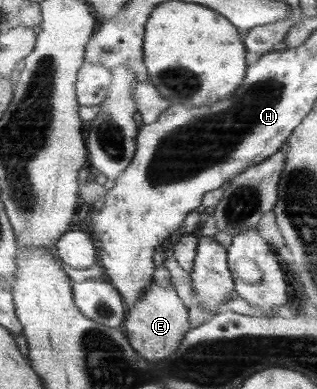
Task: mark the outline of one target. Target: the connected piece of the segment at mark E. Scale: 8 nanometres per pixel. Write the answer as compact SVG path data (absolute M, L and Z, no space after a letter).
M153 282L144 292L142 300L127 309L123 330L136 352L152 363L160 363L172 356L191 331L189 308L182 303L173 286L162 287Z

